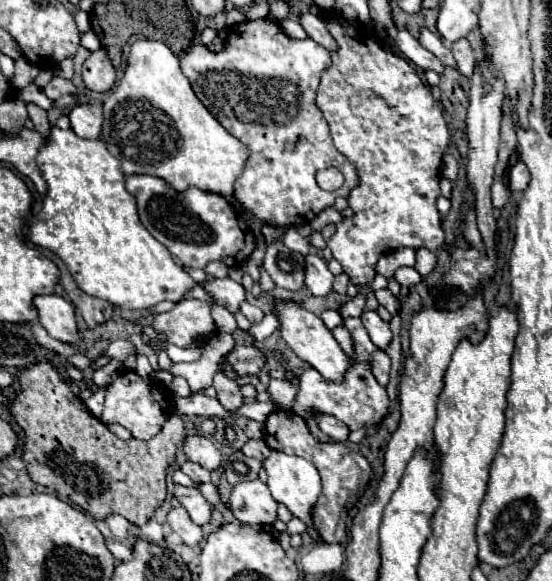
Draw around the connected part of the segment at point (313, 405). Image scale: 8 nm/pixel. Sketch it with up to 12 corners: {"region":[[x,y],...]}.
{"region":[[346,318],[356,356],[342,384],[314,368],[292,412],[334,416],[350,430],[382,422],[386,388],[370,372],[378,348],[362,318]]}

